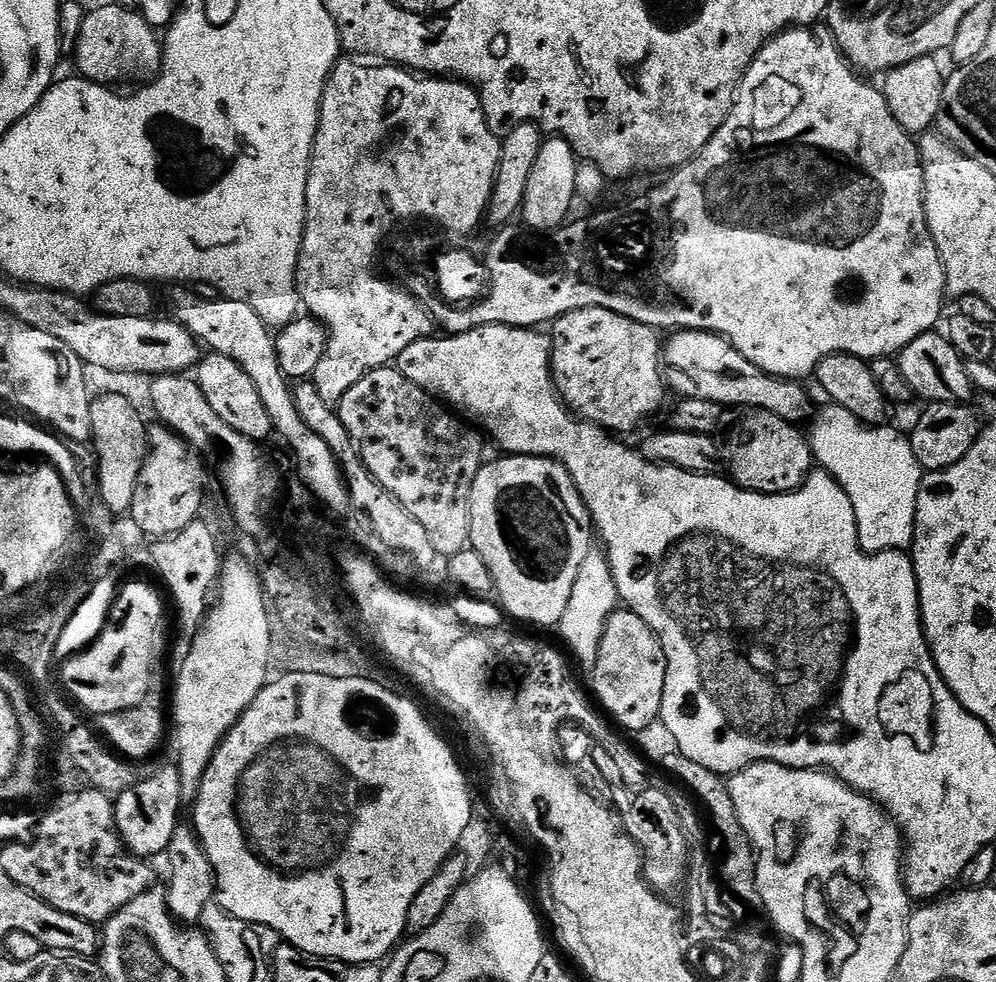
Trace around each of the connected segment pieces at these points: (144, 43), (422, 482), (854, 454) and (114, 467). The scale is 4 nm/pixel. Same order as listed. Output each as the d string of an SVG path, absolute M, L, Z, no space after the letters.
M116 4L92 9L85 15L74 59L83 79L114 86L122 80L148 82L159 73L162 63L162 40L139 11Z
M392 366L374 370L366 374L366 378L354 382L354 386L350 386L350 390L346 390L340 400L338 415L341 426L348 431L348 437L366 470L370 470L372 477L386 491L394 494L398 502L402 502L404 509L415 520L426 526L436 553L447 558L469 547L472 538L470 494L482 464L482 450L486 445L483 439L480 440L481 433L453 415L443 403L414 386L414 382L407 380Z
M828 402L825 405L810 431L812 455L815 463L846 490L854 506L860 549L869 554L911 549L922 479L911 439L889 426L863 424L837 404Z
M108 392L105 396L92 400L90 426L90 444L91 447L96 447L96 476L100 479L99 499L109 513L127 513L132 506L134 486L140 483L140 471L148 447L145 425L140 425L140 416L132 409L132 404L126 397Z

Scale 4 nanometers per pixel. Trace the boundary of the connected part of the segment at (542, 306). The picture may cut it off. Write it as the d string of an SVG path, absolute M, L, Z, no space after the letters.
M793 26L778 36L772 37L764 49L759 52L748 67L747 74L740 82L738 95L732 105L732 112L726 118L723 126L716 131L714 138L691 162L675 169L665 179L666 188L662 193L656 193L652 198L652 212L664 214L666 222L672 228L674 240L674 262L668 270L668 281L672 283L673 291L680 292L685 299L685 305L677 305L669 309L645 307L630 299L613 298L605 292L596 291L576 282L570 275L534 276L532 272L512 264L501 256L503 239L496 238L488 248L486 267L490 283L486 295L467 306L453 306L447 302L437 302L430 308L432 323L441 333L449 336L466 334L470 330L478 330L482 326L510 326L511 328L539 329L539 324L551 325L560 316L570 314L583 308L602 308L611 312L620 312L633 320L639 317L639 324L646 324L656 329L663 324L666 330L687 330L689 332L715 332L729 340L754 366L758 366L766 374L780 376L784 380L803 381L803 376L811 377L816 367L830 354L845 352L851 356L860 356L863 360L873 358L892 358L901 352L914 338L923 332L933 331L939 325L946 305L946 289L944 287L944 267L940 261L938 250L932 241L932 235L924 213L924 163L920 161L920 149L913 133L898 126L898 118L890 110L883 91L872 84L867 84L844 59L836 37L821 26Z

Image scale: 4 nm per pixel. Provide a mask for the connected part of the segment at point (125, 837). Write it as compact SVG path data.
M168 762L165 768L158 769L149 780L137 779L114 800L116 831L119 832L124 847L132 855L141 858L163 857L180 822L180 803L180 771L175 763Z

